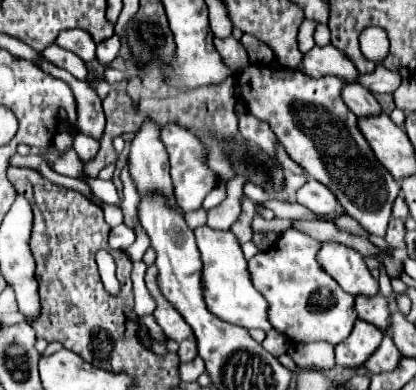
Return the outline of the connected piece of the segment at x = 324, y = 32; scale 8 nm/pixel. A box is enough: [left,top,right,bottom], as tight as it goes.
[314,24,331,46]

